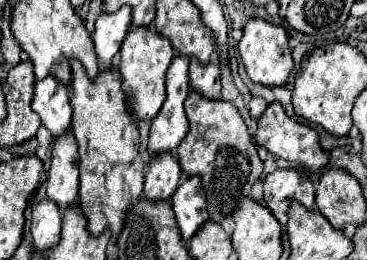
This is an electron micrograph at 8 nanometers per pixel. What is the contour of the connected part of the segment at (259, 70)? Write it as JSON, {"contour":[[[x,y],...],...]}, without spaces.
{"contour":[[[250,19],[244,25],[244,37],[238,43],[238,51],[242,57],[242,63],[246,67],[248,77],[254,83],[268,85],[268,87],[278,87],[284,85],[290,71],[292,71],[292,53],[288,47],[288,33],[282,25],[272,25],[264,19]]]}

